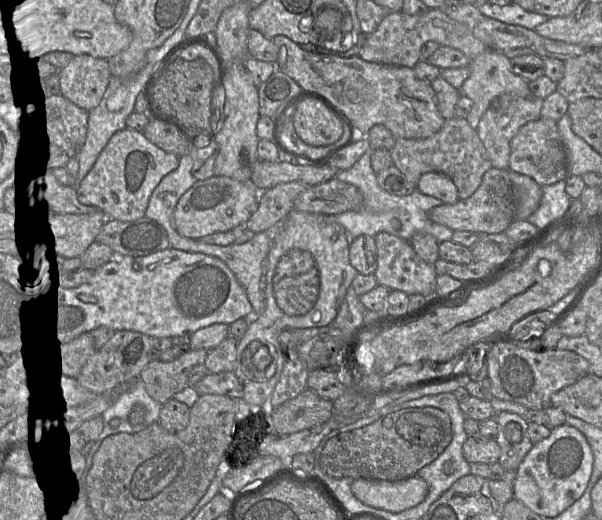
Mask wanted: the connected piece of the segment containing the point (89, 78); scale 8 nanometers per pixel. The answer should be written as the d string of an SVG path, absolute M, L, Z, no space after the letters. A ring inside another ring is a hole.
M74 55L71 61L58 69L61 96L86 111L99 105L111 78L107 60L90 55Z

